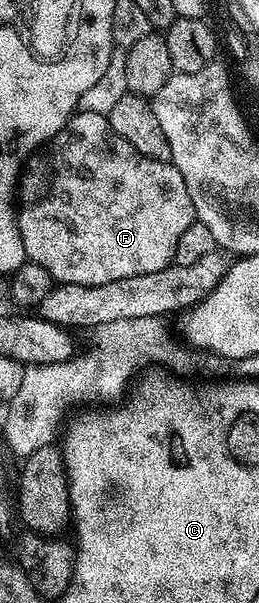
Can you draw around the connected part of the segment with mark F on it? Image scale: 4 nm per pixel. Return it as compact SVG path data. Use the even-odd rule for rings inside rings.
M78 112L72 115L70 121L51 138L42 153L32 154L26 160L25 170L17 183L17 222L28 260L41 265L41 269L49 269L51 276L59 283L105 285L109 281L121 281L121 277L157 273L161 269L172 266L177 240L181 238L181 233L185 233L185 229L189 229L191 223L196 222L196 218L189 189L185 189L185 177L181 177L174 163L161 163L144 155L138 155L127 141L113 133L113 129L107 123L106 115Z

